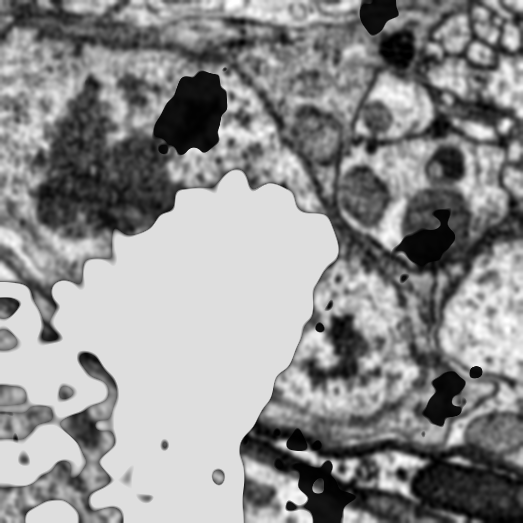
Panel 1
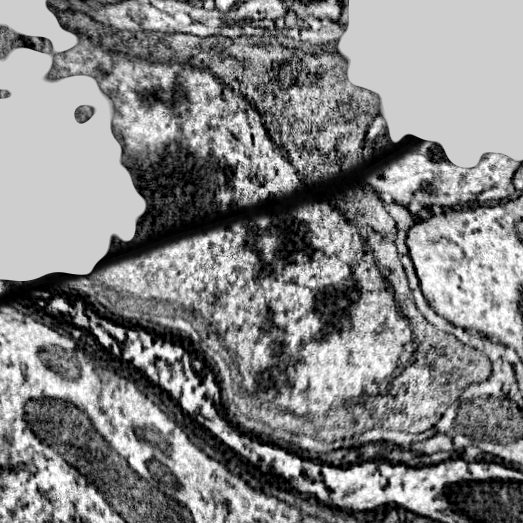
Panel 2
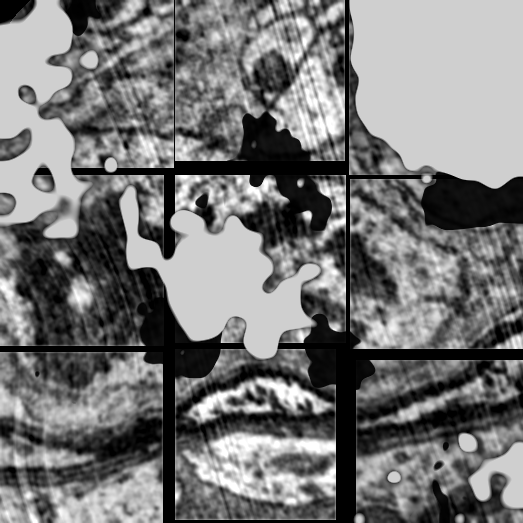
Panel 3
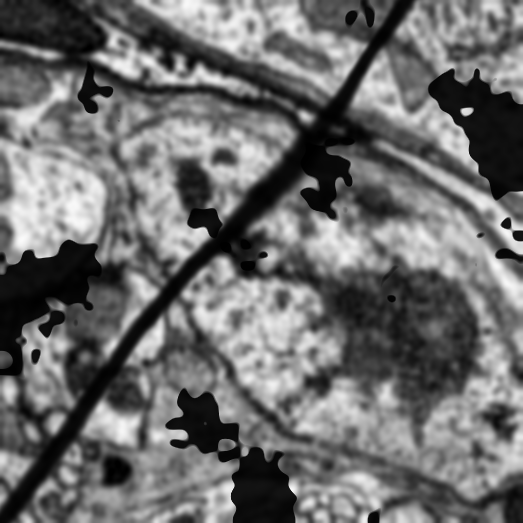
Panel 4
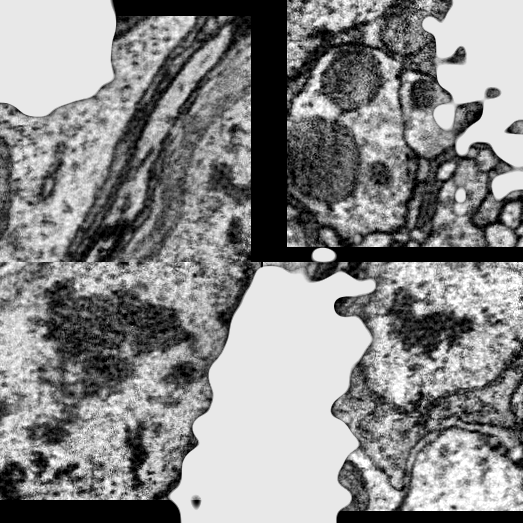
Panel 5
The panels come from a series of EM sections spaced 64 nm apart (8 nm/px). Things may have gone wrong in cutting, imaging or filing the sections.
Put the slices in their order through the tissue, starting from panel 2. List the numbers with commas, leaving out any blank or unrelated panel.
2, 3, 4, 1, 5

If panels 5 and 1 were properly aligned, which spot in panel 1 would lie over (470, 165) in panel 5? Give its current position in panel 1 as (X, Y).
(437, 72)

